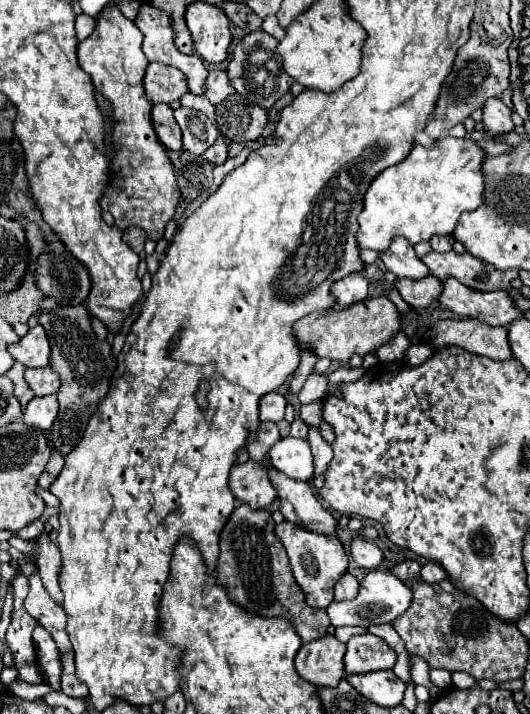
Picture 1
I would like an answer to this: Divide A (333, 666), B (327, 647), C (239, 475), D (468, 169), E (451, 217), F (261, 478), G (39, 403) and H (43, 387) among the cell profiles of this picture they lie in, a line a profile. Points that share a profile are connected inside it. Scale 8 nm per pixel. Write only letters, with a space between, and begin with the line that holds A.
A B
C F
D E
G
H

